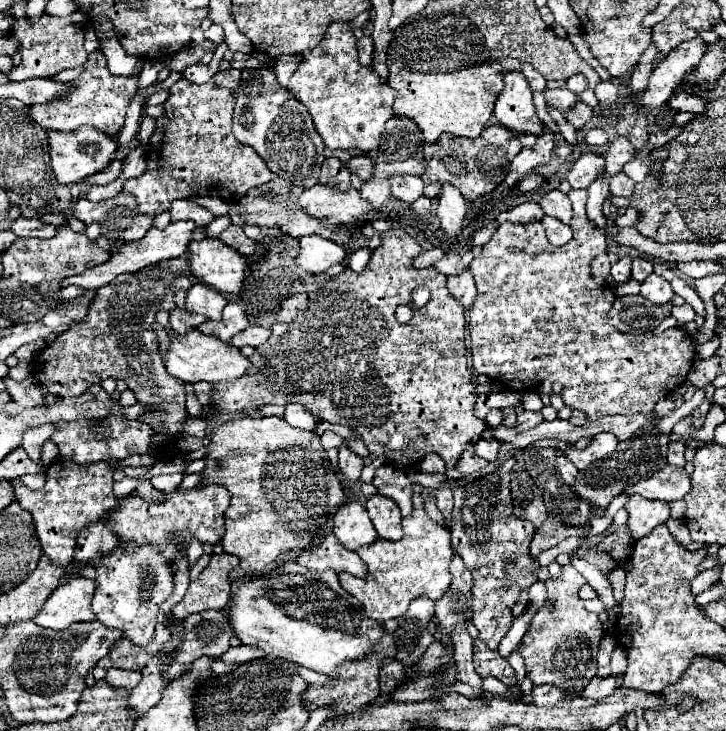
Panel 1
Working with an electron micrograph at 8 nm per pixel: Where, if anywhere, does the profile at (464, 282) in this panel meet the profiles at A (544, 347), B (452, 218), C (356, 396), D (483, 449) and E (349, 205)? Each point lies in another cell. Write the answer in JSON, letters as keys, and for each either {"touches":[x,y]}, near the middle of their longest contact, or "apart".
{"A":{"touches":[475,287]},"B":"apart","C":{"touches":[453,296]},"D":"apart","E":"apart"}

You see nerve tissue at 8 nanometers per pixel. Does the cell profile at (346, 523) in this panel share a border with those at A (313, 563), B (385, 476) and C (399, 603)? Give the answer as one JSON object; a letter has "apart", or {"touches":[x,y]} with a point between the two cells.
{"A":{"touches":[341,542]},"B":"apart","C":{"touches":[368,545]}}

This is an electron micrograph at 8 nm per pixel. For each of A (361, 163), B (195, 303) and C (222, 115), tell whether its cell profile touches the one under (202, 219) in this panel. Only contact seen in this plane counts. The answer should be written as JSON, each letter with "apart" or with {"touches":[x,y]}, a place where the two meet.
{"A":"apart","B":"apart","C":{"touches":[177,199]}}

